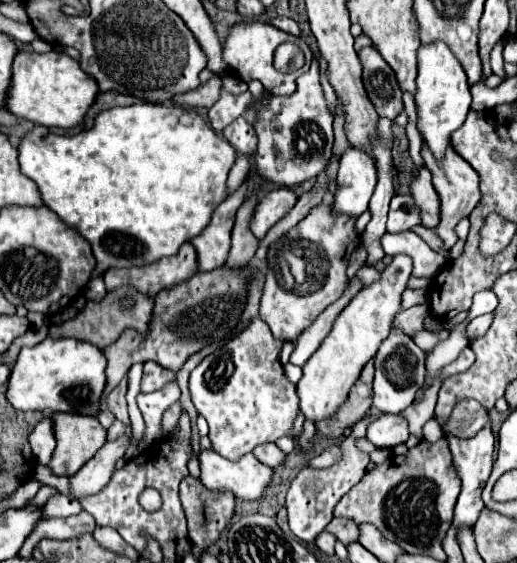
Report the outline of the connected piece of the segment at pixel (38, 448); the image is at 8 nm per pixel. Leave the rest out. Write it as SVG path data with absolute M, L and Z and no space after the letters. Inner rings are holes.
M44 415L38 425L34 427L34 431L30 433L30 445L32 445L32 453L36 455L40 465L48 465L50 455L56 447L56 439L54 439L54 425L52 425L52 417Z

